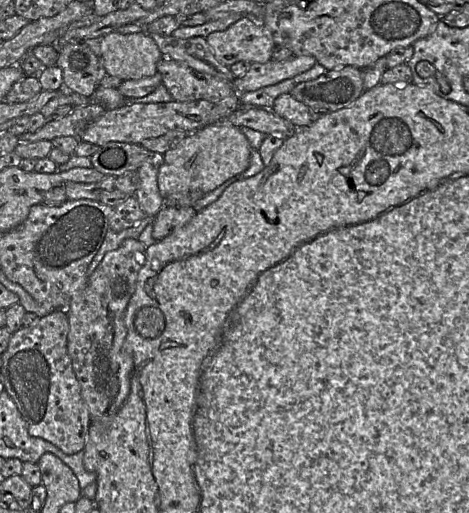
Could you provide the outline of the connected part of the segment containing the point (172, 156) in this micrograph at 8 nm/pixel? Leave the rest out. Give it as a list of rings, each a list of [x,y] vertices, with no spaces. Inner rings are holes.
[[[214,123],[188,133],[176,147],[164,153],[157,177],[159,192],[165,200],[175,193],[201,191],[208,194],[248,168],[251,150],[241,128],[233,125]]]

